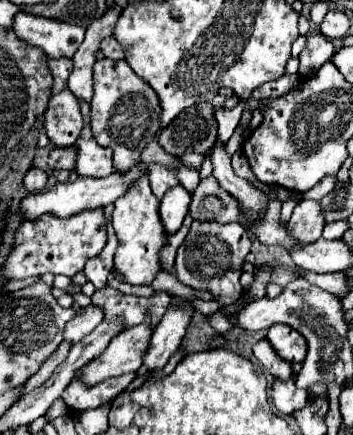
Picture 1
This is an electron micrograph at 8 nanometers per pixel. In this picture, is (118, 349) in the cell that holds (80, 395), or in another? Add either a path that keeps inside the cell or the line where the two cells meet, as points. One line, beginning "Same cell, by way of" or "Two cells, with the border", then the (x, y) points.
Two cells, with the border (74, 380), (81, 381), (88, 387), (95, 387), (99, 385), (99, 382), (106, 381), (107, 378), (135, 373)

